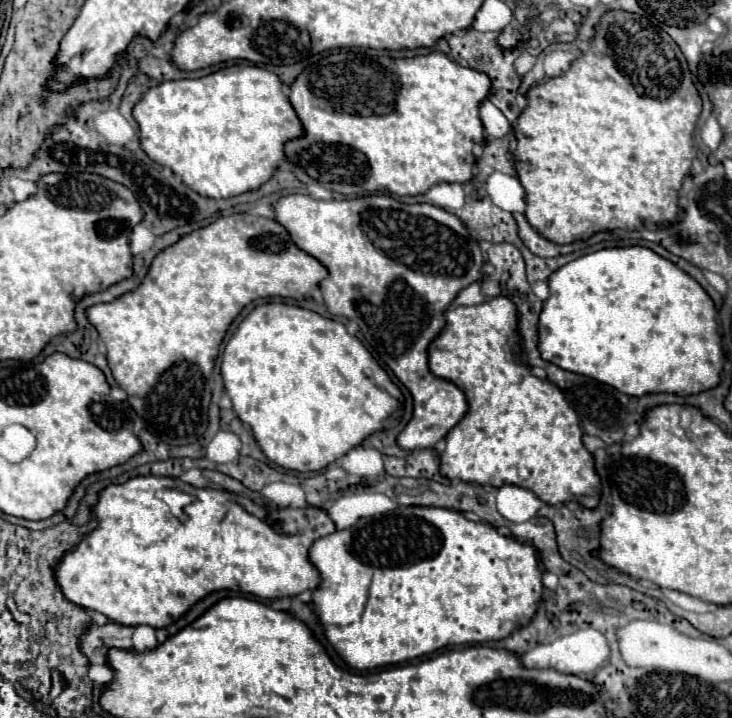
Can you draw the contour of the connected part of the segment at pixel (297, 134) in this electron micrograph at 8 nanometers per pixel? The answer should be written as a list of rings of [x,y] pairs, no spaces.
[[[231,66],[203,78],[161,82],[133,108],[141,130],[141,148],[161,166],[169,166],[191,190],[207,198],[231,198],[261,188],[283,162],[283,146],[303,136],[303,124],[281,90],[281,78],[259,66]]]

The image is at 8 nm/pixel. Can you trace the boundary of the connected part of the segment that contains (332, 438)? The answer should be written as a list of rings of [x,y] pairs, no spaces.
[[[283,302],[257,306],[227,342],[221,374],[237,416],[251,426],[265,456],[287,470],[325,470],[335,458],[343,458],[347,450],[361,446],[367,436],[399,424],[403,394],[367,348],[341,322],[299,306]]]

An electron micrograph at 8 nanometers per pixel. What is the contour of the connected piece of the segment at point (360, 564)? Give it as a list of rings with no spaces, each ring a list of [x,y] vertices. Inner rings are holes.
[[[399,506],[377,518],[361,518],[347,530],[319,538],[309,558],[321,574],[321,588],[313,592],[311,604],[327,640],[357,670],[407,662],[451,644],[503,640],[537,614],[545,590],[539,554],[531,544],[501,536],[491,524],[471,522],[447,508]]]

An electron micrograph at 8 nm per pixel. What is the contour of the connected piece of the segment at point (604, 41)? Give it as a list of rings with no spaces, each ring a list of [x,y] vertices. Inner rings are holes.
[[[623,10],[607,12],[601,18],[597,30],[599,32],[597,32],[595,40],[591,42],[589,50],[585,50],[581,58],[573,60],[571,70],[567,74],[563,74],[559,78],[551,78],[545,84],[537,84],[529,90],[529,94],[527,94],[529,106],[521,112],[517,126],[515,126],[517,148],[515,148],[513,156],[517,160],[521,160],[521,164],[517,164],[517,174],[519,174],[519,182],[523,184],[525,192],[527,192],[525,216],[535,230],[539,230],[547,240],[553,240],[555,244],[571,244],[577,240],[587,240],[593,232],[599,232],[599,230],[617,230],[617,228],[629,230],[629,228],[641,228],[647,222],[669,226],[669,224],[677,222],[679,214],[681,214],[679,190],[681,190],[683,180],[689,176],[691,162],[697,156],[693,132],[695,132],[703,102],[701,102],[701,94],[697,92],[697,88],[691,80],[689,64],[687,64],[683,52],[679,50],[679,46],[651,18],[639,16],[639,14],[629,14]]]

